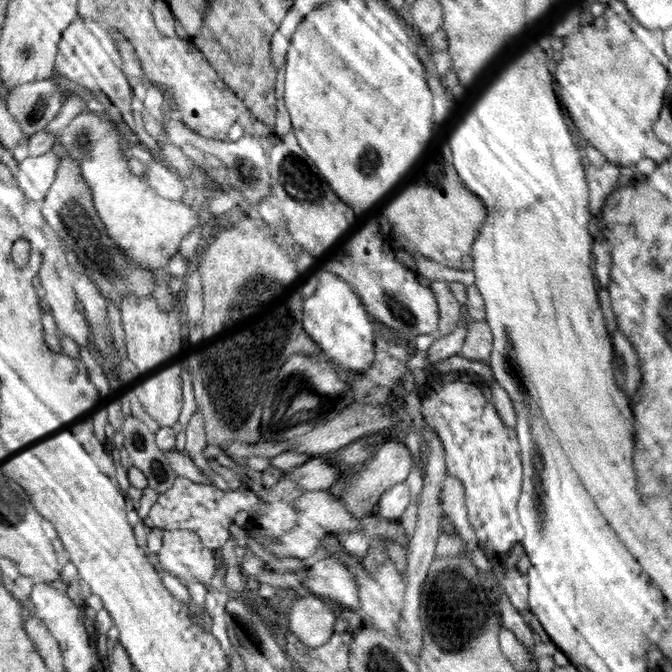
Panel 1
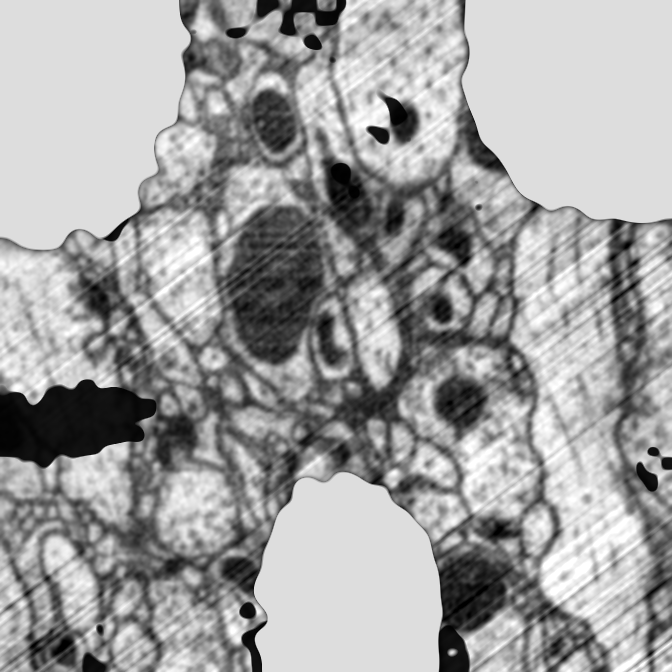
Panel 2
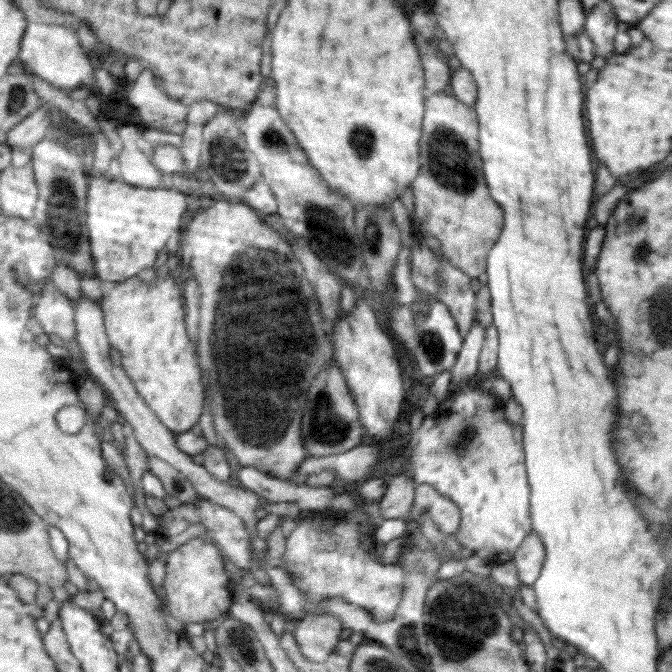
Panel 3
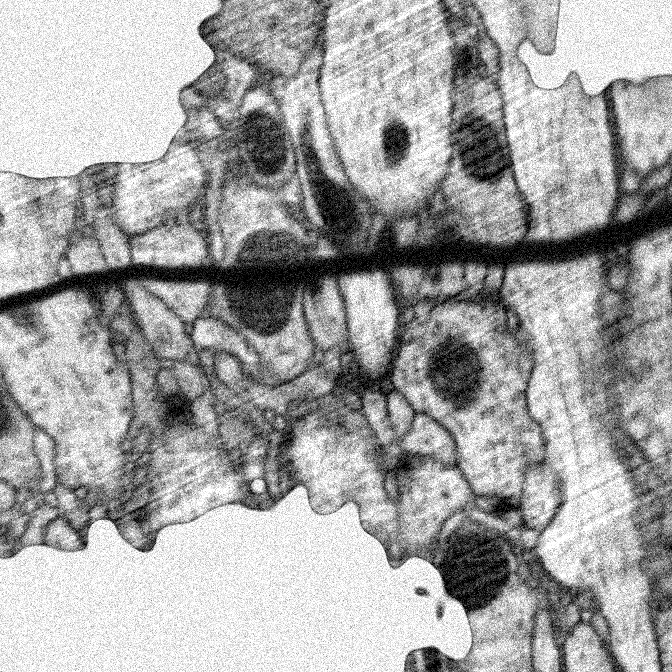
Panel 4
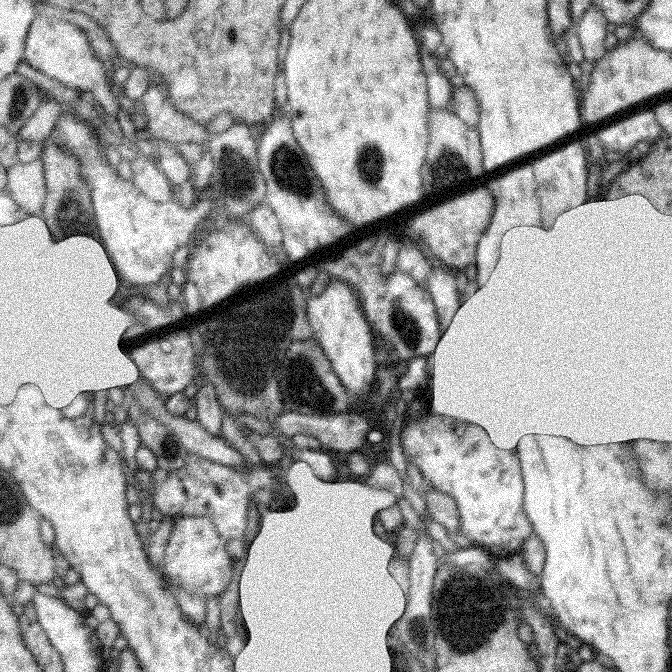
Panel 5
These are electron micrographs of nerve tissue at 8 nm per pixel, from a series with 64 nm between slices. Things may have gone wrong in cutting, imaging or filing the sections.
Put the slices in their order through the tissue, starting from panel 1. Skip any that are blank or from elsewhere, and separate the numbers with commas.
1, 5, 3, 2, 4

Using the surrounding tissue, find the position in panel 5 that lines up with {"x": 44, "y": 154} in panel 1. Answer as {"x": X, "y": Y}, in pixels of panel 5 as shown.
{"x": 33, "y": 159}

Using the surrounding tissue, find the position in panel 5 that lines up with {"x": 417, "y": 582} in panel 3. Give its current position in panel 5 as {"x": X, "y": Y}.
{"x": 422, "y": 574}

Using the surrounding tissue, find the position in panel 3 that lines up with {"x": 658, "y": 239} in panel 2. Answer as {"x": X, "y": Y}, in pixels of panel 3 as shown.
{"x": 620, "y": 251}

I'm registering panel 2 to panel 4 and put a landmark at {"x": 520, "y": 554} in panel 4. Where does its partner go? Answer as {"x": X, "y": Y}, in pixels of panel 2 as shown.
{"x": 516, "y": 579}

